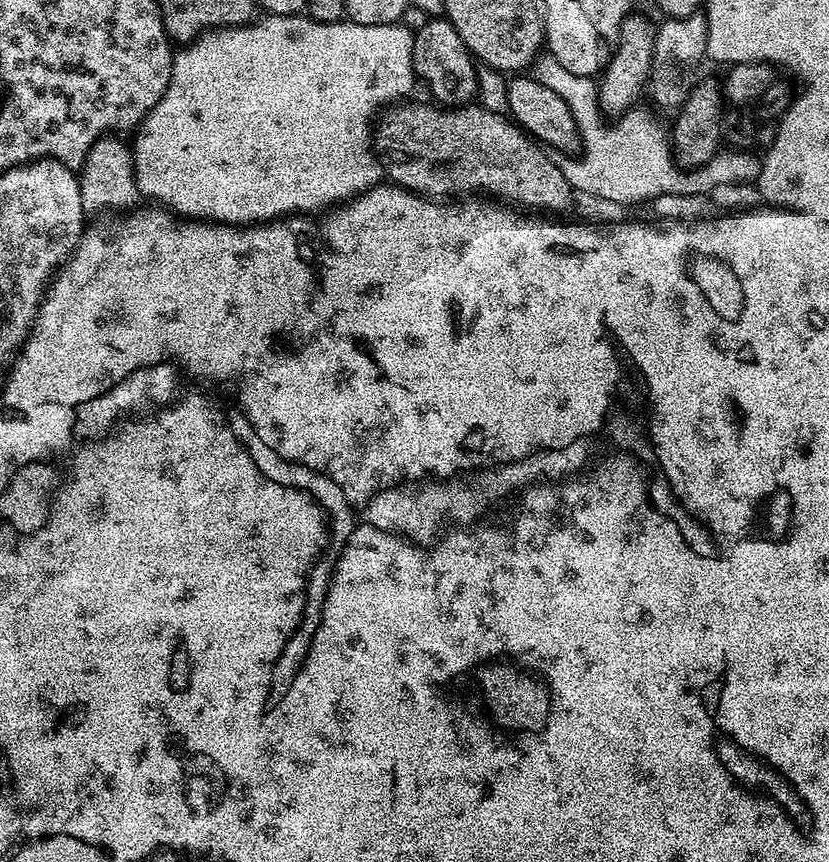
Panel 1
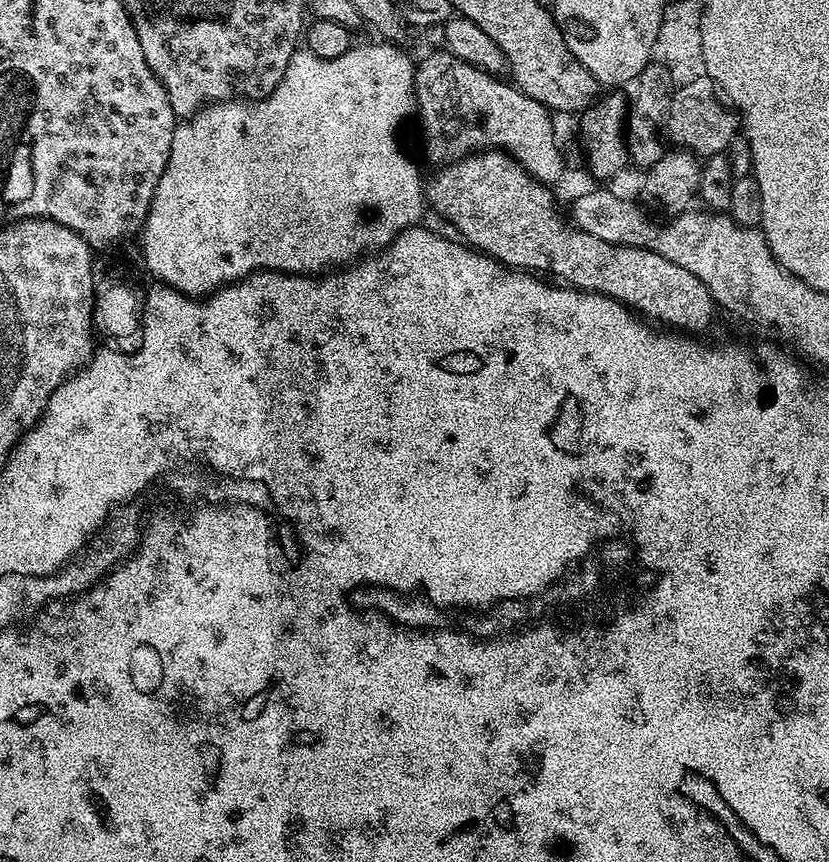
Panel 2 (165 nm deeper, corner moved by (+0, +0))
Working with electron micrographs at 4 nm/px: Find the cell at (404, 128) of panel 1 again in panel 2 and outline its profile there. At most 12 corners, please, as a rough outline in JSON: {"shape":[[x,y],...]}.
{"shape":[[474,152],[426,204],[475,251],[704,334],[710,290],[556,216],[513,156]]}

